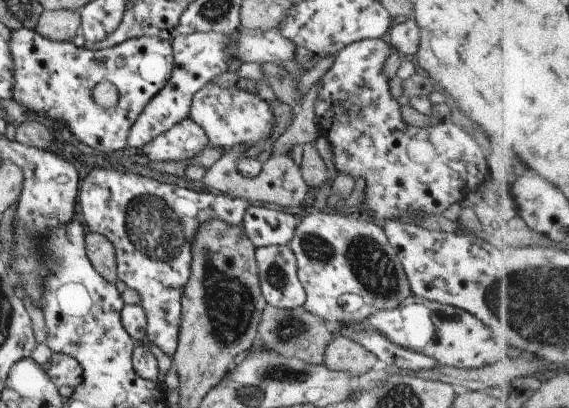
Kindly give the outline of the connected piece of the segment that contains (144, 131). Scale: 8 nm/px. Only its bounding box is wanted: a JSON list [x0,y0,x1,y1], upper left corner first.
[127,32,236,149]

